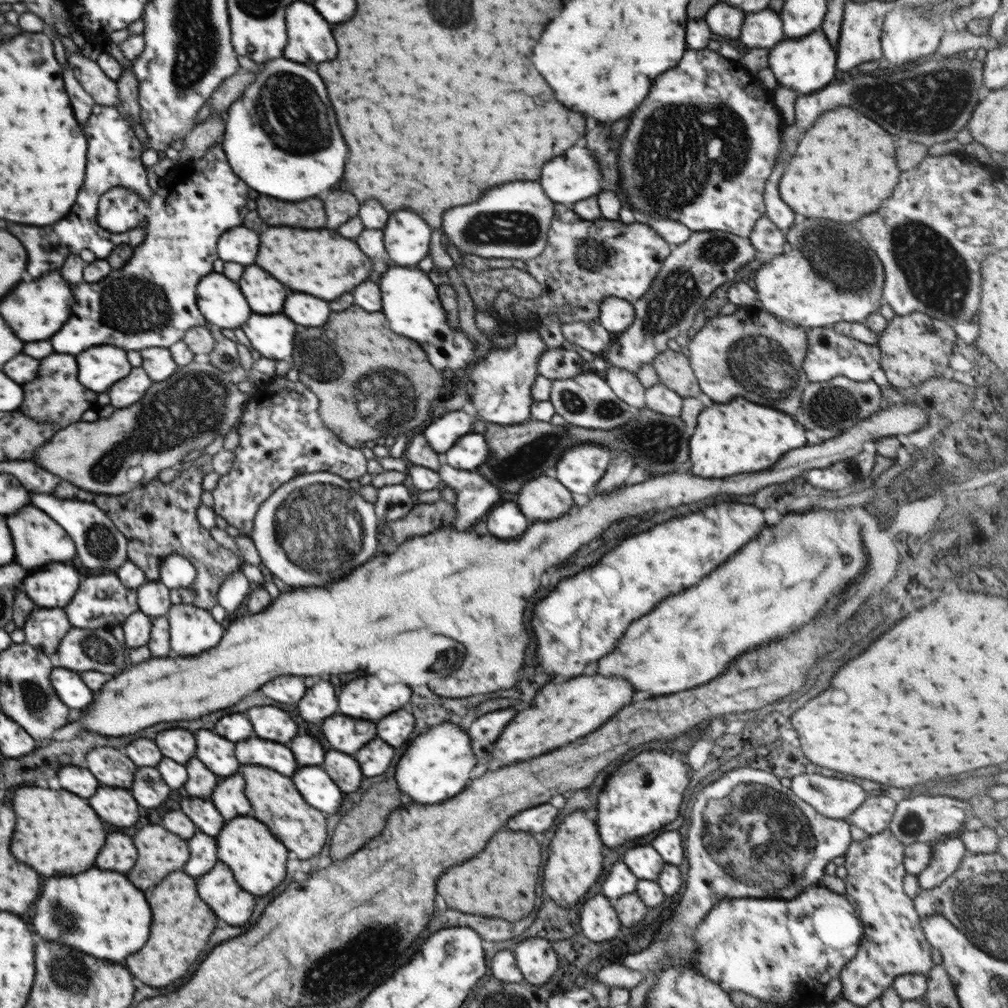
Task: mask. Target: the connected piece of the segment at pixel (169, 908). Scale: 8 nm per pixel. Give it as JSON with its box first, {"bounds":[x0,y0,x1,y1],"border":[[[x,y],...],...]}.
{"bounds":[126,872,216,988],"border":[[[184,872],[168,874],[158,886],[146,890],[144,894],[154,912],[150,938],[140,952],[130,956],[126,964],[128,970],[144,984],[152,988],[162,988],[168,986],[168,982],[182,978],[196,956],[206,948],[208,938],[216,928],[216,916],[208,908],[208,904],[200,900],[196,892],[196,880]]]}

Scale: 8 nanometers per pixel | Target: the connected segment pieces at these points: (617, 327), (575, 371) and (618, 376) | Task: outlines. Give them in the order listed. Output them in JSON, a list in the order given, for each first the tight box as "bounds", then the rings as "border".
[{"bounds":[596,296,635,333],"border":[[[607,296],[600,303],[599,317],[596,319],[609,333],[624,332],[635,319],[635,308],[633,303],[618,298]]]},{"bounds":[537,347,590,380],"border":[[[562,347],[545,350],[537,362],[537,369],[541,378],[564,380],[574,378],[590,368],[587,362],[571,348]]]},{"bounds":[603,366,646,408],"border":[[[608,366],[603,373],[606,384],[616,393],[624,403],[636,408],[646,407],[645,386],[639,381],[636,373]]]}]

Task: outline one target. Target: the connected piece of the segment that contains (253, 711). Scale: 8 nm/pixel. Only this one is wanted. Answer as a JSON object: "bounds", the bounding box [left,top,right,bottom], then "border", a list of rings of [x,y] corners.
{"bounds":[248,706,298,744],"border":[[[262,706],[262,708],[250,708],[248,720],[252,720],[256,736],[264,740],[274,740],[280,744],[290,742],[298,734],[296,722],[286,716],[280,708],[274,706]]]}

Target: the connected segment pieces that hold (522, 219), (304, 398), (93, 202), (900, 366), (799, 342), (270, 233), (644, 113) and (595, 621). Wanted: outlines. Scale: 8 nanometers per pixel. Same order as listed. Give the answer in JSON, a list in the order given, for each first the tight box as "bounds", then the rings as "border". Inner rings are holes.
[{"bounds":[442,182,555,261],"border":[[[510,182],[488,190],[468,206],[450,208],[444,214],[442,230],[461,254],[528,261],[544,253],[554,209],[555,202],[542,192],[538,182]]]},{"bounds":[211,376,368,537],"border":[[[276,376],[276,382],[272,384],[266,384],[262,386],[254,398],[249,400],[245,405],[243,415],[240,417],[239,423],[236,426],[236,431],[239,434],[239,444],[233,450],[235,454],[235,461],[232,468],[226,473],[221,475],[219,478],[216,488],[211,492],[214,497],[214,507],[213,510],[215,514],[218,514],[226,520],[227,524],[231,524],[236,528],[242,530],[241,534],[244,537],[248,537],[253,529],[253,522],[255,519],[255,514],[258,512],[259,506],[273,493],[276,492],[277,488],[280,488],[284,483],[290,482],[295,476],[300,476],[302,474],[310,474],[312,472],[332,472],[333,475],[340,476],[344,480],[359,480],[361,476],[367,473],[367,462],[368,459],[364,457],[364,454],[360,449],[352,448],[347,445],[342,440],[338,440],[337,436],[323,423],[319,413],[320,400],[316,397],[316,394],[312,392],[304,383],[299,380],[296,382],[289,381],[286,376]]]},{"bounds":[8,104,152,276],"border":[[[95,104],[88,117],[88,123],[84,126],[84,134],[88,136],[88,162],[86,162],[86,180],[84,186],[78,192],[76,204],[72,206],[70,214],[62,218],[60,222],[46,228],[46,236],[42,238],[42,228],[38,226],[25,226],[10,224],[8,230],[24,244],[27,252],[28,272],[34,276],[44,276],[50,270],[58,270],[64,265],[68,254],[80,256],[80,252],[86,248],[96,256],[96,259],[108,259],[112,250],[118,245],[138,246],[147,233],[146,227],[131,228],[126,234],[113,233],[100,226],[97,219],[97,208],[100,197],[108,190],[116,187],[130,189],[144,202],[150,202],[152,188],[148,185],[145,166],[142,163],[142,144],[136,138],[134,130],[118,108]],[[38,244],[38,246],[36,246]],[[34,260],[34,262],[32,262]]]},{"bounds":[878,313,956,388],"border":[[[924,313],[895,316],[888,322],[878,344],[882,350],[882,368],[890,384],[898,388],[920,387],[928,378],[944,376],[938,366],[948,366],[948,356],[952,356],[952,348],[956,348],[956,332],[952,332],[948,324]]]},{"bounds":[688,306,809,414],"border":[[[761,306],[739,307],[730,315],[720,314],[711,318],[694,335],[688,345],[689,363],[696,375],[699,387],[714,402],[730,402],[738,394],[756,404],[764,404],[770,408],[778,408],[782,412],[794,414],[800,408],[802,393],[809,383],[803,369],[803,360],[808,348],[806,327],[790,326],[778,322],[772,314],[768,314]]]},{"bounds":[256,228,372,300],"border":[[[268,228],[260,234],[260,252],[256,264],[270,272],[284,286],[312,294],[322,300],[336,300],[362,284],[370,272],[372,262],[360,252],[354,240],[342,238],[332,230],[302,230],[302,228]]]},{"bounds":[615,48,785,238],"border":[[[708,48],[700,50],[687,49],[684,58],[674,68],[660,74],[654,80],[646,100],[639,104],[640,110],[632,112],[634,114],[632,124],[627,129],[628,132],[625,132],[622,136],[617,158],[615,157],[615,159],[619,160],[621,166],[621,170],[619,170],[621,172],[620,188],[622,188],[620,198],[627,202],[627,206],[633,212],[640,212],[644,218],[646,215],[652,215],[680,221],[694,232],[722,231],[742,238],[748,237],[756,221],[765,218],[763,199],[765,185],[767,184],[767,178],[772,174],[776,165],[776,157],[778,157],[778,151],[780,151],[780,136],[785,128],[781,114],[774,103],[773,91],[768,91],[758,84],[757,74],[752,74],[738,60],[724,58],[719,52]],[[636,144],[640,144],[640,160],[660,160],[660,162],[638,162],[638,146]]]},{"bounds":[530,504,764,678],"border":[[[716,504],[704,508],[702,512],[694,512],[692,516],[676,518],[664,524],[650,528],[646,534],[626,538],[620,546],[612,550],[610,556],[600,558],[594,566],[578,572],[572,578],[562,580],[554,592],[550,592],[542,602],[536,604],[534,616],[530,620],[530,628],[536,640],[536,660],[546,670],[546,674],[558,674],[562,678],[578,676],[584,672],[586,664],[604,658],[610,654],[624,634],[628,624],[644,614],[648,614],[662,598],[670,594],[678,594],[690,586],[694,586],[700,578],[710,574],[722,562],[726,562],[738,548],[758,536],[764,526],[764,514],[756,506],[748,504]]]}]

